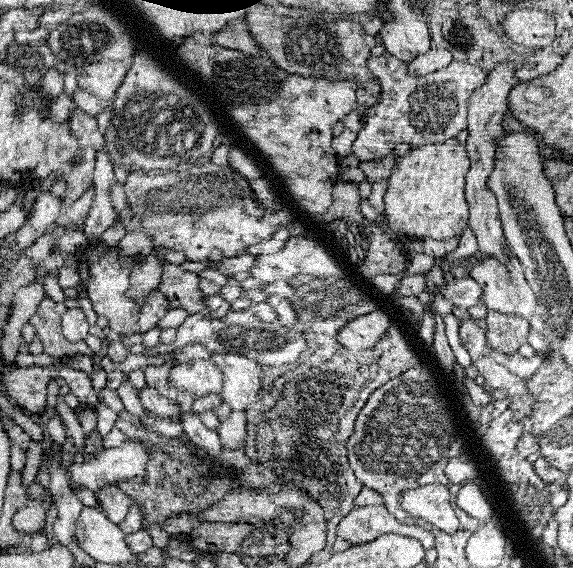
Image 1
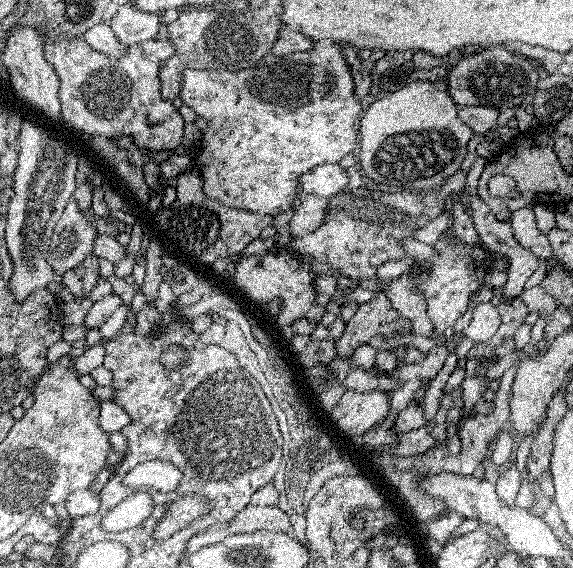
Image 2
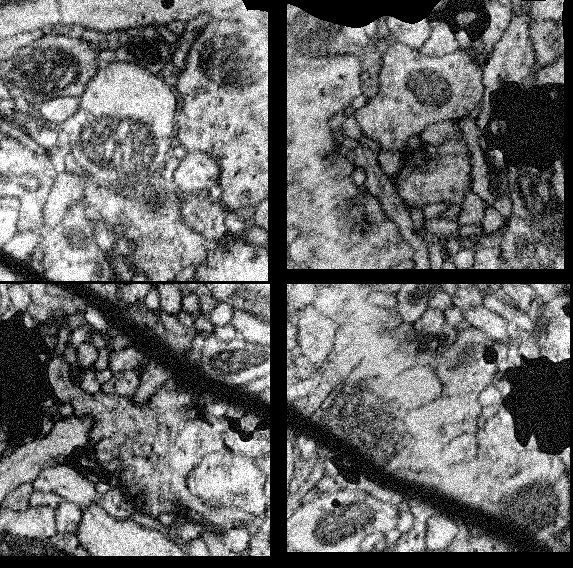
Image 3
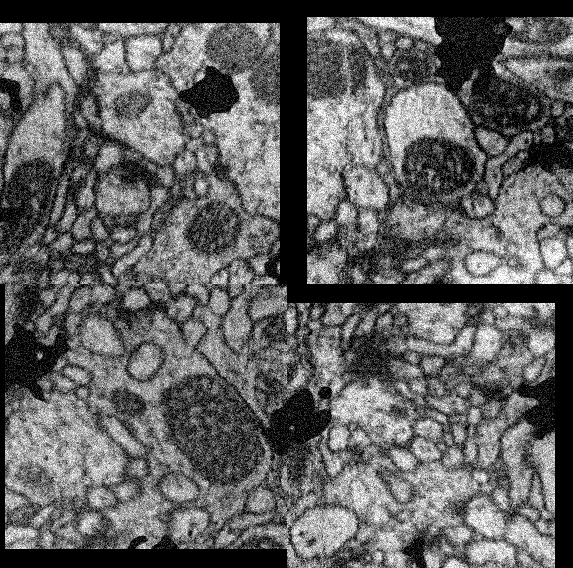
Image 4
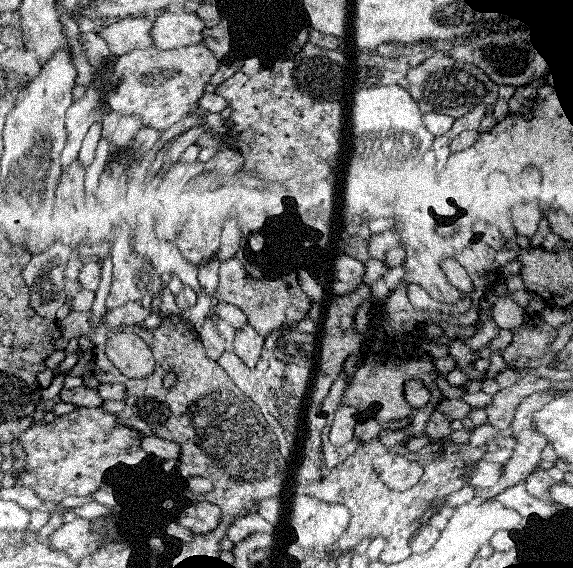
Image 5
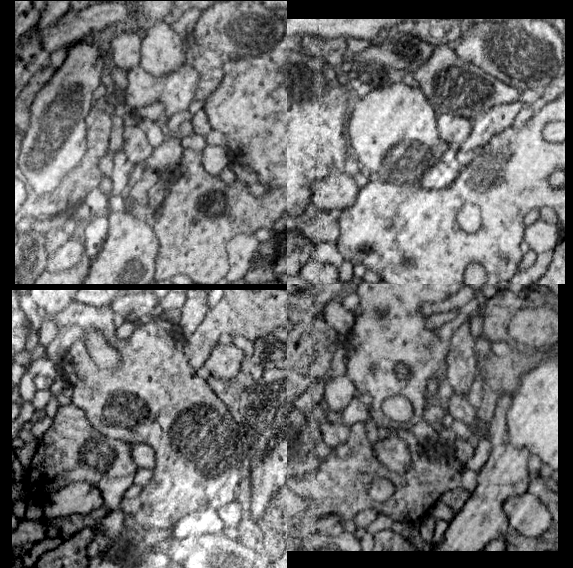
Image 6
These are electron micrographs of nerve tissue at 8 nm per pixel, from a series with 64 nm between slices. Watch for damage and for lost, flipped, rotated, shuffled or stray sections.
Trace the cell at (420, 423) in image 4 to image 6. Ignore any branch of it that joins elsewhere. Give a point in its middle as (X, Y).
(460, 408)

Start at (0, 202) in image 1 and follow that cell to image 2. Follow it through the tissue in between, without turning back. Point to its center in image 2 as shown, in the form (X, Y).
(564, 221)

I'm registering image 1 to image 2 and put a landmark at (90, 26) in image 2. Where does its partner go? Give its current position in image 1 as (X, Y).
(447, 50)

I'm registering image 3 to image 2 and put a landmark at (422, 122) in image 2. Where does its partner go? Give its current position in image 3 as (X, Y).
(112, 108)

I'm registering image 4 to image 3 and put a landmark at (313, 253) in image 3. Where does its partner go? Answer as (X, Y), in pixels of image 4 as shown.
(234, 282)

